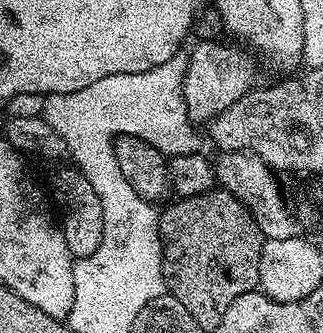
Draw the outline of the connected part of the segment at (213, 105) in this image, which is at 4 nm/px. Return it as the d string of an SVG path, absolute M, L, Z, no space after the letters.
M199 40L196 48L187 56L183 97L189 118L196 126L206 125L229 110L229 106L252 91L256 83L255 68L247 61L246 54L223 43L219 40Z

